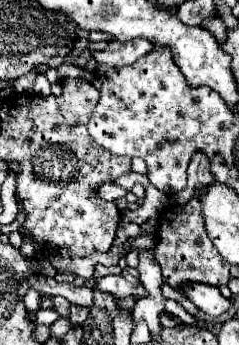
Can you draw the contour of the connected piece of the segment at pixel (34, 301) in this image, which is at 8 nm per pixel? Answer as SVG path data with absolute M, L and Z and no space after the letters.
M30 288L23 298L24 305L29 312L37 312L40 308L40 295L39 293Z

